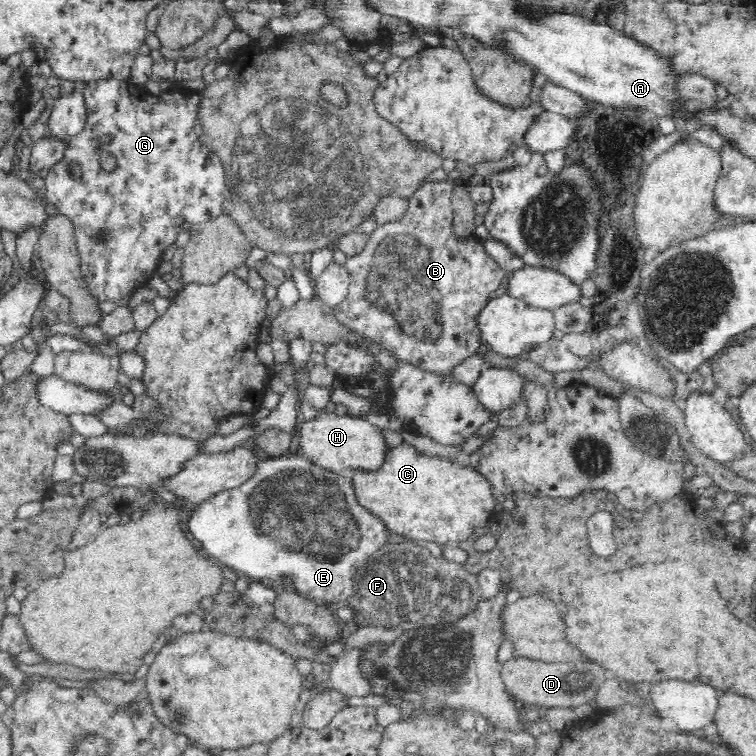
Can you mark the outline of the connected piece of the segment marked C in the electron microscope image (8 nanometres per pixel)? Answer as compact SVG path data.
M404 442L398 446L387 447L380 468L373 471L358 469L352 479L360 505L380 517L390 532L440 546L462 542L474 532L474 528L483 526L492 516L492 510L498 508L492 483L479 470L472 468L470 464L466 466L454 464L447 457L438 455L430 457Z

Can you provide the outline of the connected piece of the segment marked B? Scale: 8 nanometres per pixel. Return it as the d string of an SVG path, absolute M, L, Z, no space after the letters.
M444 180L424 183L420 188L413 192L413 196L408 199L408 208L399 220L391 221L381 225L377 225L376 229L370 233L366 240L364 249L358 254L347 257L344 263L344 268L349 273L350 284L348 294L333 307L333 313L342 324L354 329L354 331L364 335L366 338L380 344L384 351L394 355L400 362L412 363L424 370L435 373L442 373L443 375L451 376L451 368L457 365L465 358L477 355L480 346L481 333L477 327L476 317L483 306L486 306L490 300L490 294L496 292L500 288L505 276L505 270L500 267L499 262L486 249L484 249L484 239L476 237L475 234L470 236L456 236L456 229L454 229L454 210L451 200L453 193L453 182Z

